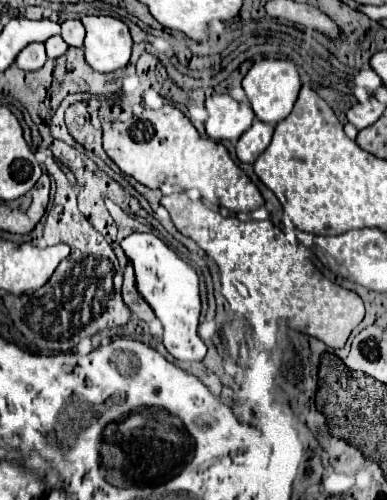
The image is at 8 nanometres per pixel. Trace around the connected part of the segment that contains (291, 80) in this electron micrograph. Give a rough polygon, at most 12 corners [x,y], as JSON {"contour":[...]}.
{"contour":[[260,60],[242,88],[256,118],[292,112],[300,76],[290,60]]}

